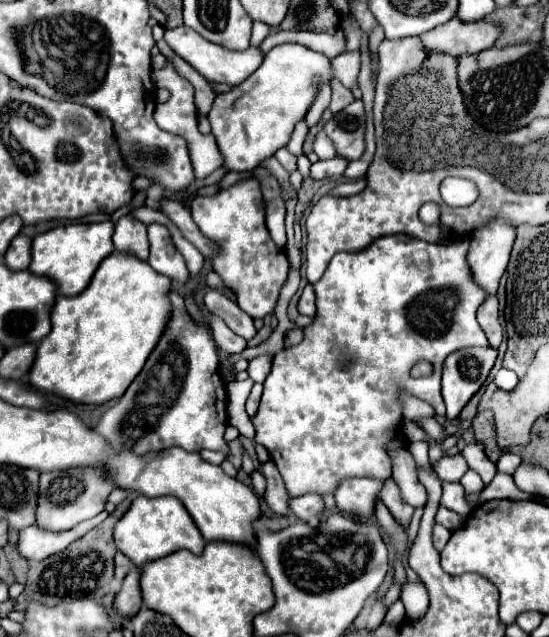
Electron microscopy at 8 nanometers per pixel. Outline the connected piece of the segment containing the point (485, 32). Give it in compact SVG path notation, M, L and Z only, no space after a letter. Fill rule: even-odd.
M452 19L438 29L420 35L430 51L444 51L454 57L490 49L504 29L488 21L460 21Z

